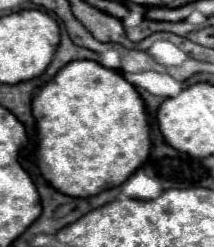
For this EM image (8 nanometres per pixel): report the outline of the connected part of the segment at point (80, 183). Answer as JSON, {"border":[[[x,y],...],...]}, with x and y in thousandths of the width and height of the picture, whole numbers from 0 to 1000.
{"border":[[[336,247],[271,287],[271,304],[196,352],[150,409],[150,457],[178,514],[187,603],[178,676],[206,725],[252,765],[327,798],[439,798],[495,765],[570,749],[701,628],[701,522],[682,490],[673,409],[626,344],[607,344],[570,296],[514,287],[449,247]]]}

